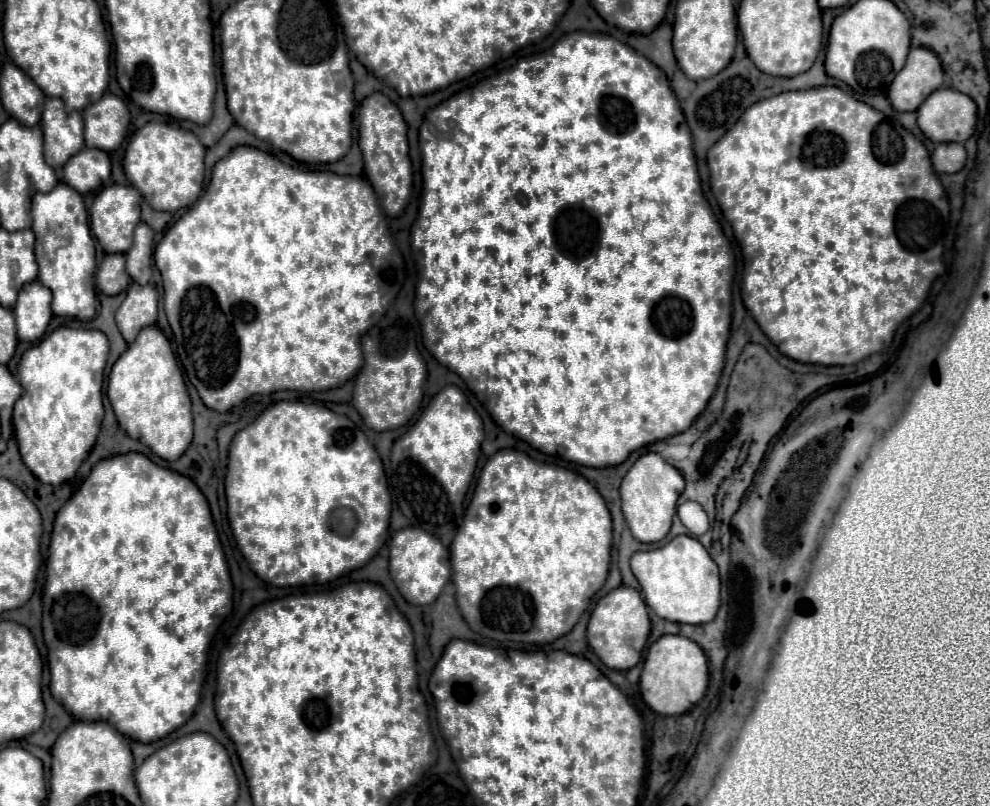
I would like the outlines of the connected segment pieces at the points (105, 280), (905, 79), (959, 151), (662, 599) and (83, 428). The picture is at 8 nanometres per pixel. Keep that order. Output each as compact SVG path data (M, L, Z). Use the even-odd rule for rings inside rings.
M113 253L105 255L97 269L97 287L105 295L117 295L129 287L131 277L125 271L125 255Z
M913 47L907 63L889 87L889 101L895 111L917 111L929 93L943 85L943 67L937 55L925 47Z
M941 143L935 147L931 155L931 163L937 173L957 173L963 169L965 159L967 159L967 153L963 145L957 145L957 143Z
M677 535L665 547L637 551L631 557L631 571L637 577L645 603L663 619L675 623L703 625L713 621L719 609L719 569L705 547L691 535Z
M59 327L29 347L17 367L23 395L13 409L13 427L19 453L29 471L43 483L61 485L77 473L95 445L103 421L103 367L109 341L95 329Z

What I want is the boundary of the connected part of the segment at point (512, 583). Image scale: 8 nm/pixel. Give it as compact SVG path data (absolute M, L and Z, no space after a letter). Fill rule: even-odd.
M501 449L485 463L473 503L449 547L457 607L469 627L489 639L553 643L575 627L589 599L603 587L611 561L611 537L609 509L585 477L557 465L537 463L513 449Z

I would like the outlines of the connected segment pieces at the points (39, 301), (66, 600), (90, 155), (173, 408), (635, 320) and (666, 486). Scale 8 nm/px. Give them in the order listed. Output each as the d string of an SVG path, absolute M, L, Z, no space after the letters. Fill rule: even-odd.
M39 281L23 285L13 307L21 341L37 341L51 321L51 293Z
M125 453L115 455L109 459L99 461L89 477L81 483L77 493L59 509L51 543L49 543L49 557L47 557L47 579L43 589L43 631L47 631L47 659L49 659L49 671L51 671L51 695L61 701L61 705L77 719L81 721L109 721L119 733L123 733L129 739L151 743L157 741L177 727L181 727L195 711L199 703L201 683L203 683L203 667L205 667L205 651L209 647L209 641L217 629L217 625L225 619L225 615L231 611L231 603L227 597L233 595L233 583L229 577L229 569L225 563L225 555L215 531L215 545L213 545L213 519L209 511L209 503L199 491L199 487L185 475L157 467L153 461L149 461L141 453ZM95 601L105 601L105 607L95 605Z
M81 149L63 165L63 181L81 195L95 191L111 175L109 155L101 149Z
M159 327L141 329L137 341L115 361L109 373L107 397L127 435L147 445L161 459L175 461L189 447L193 439L191 399L171 345Z
M569 33L569 35L567 35L567 37L563 37L563 39L561 39L561 41L559 41L559 43L557 43L557 45L554 45L554 46L553 46L553 48L552 48L552 49L551 49L551 50L549 50L549 51L547 51L547 52L545 52L545 53L542 53L542 54L539 54L539 55L535 55L535 56L532 56L532 57L529 57L529 58L524 58L524 59L522 59L522 60L520 60L520 61L519 61L519 62L518 62L518 63L517 63L517 64L516 64L516 65L515 65L515 66L513 66L513 67L512 67L512 68L510 68L510 69L507 69L507 70L505 70L505 71L502 71L502 72L500 72L500 73L498 73L498 74L497 74L497 75L495 75L495 76L493 76L493 77L490 77L490 78L487 78L487 79L485 79L485 80L483 80L483 81L481 81L481 82L479 82L479 83L478 83L478 84L476 84L476 85L475 85L475 86L473 86L473 87L470 87L470 88L467 88L467 89L465 89L465 90L462 90L462 91L460 91L460 92L458 92L458 93L457 93L457 94L455 94L455 95L453 95L453 96L452 96L452 97L450 97L450 98L449 98L449 99L447 99L447 100L446 100L446 101L444 101L444 102L442 102L442 103L441 103L441 104L439 104L439 105L437 105L437 107L433 107L433 109L429 109L429 111L427 111L427 113L425 113L425 119L423 119L423 123L421 123L421 127L419 127L419 145L421 145L421 153L423 153L423 167L421 167L421 173L423 173L423 187L425 187L425 195L423 195L423 205L421 205L421 209L419 209L419 219L421 219L421 221L419 221L419 227L417 227L417 223L415 223L415 229L411 229L411 250L412 250L412 251L415 251L415 250L416 250L416 251L415 251L415 253L414 253L414 258L413 258L413 259L414 259L414 260L415 260L415 261L414 261L414 262L415 262L415 265L416 265L416 267L417 267L417 268L423 268L423 269L421 269L421 271L420 271L420 273L422 273L422 272L423 272L423 277L421 277L421 281L419 281L419 287L417 287L417 301L414 301L414 312L415 312L415 314L416 314L416 315L417 315L417 319L419 319L419 315L421 315L421 329L435 329L435 333L433 333L433 339L435 339L435 345L433 345L433 347L431 347L431 353L433 353L433 357L435 357L435 359L437 359L437 361L439 361L439 363L441 363L441 365L447 365L447 367L449 367L449 369L453 369L453 371L455 371L455 373L457 373L457 375L461 375L461 377L463 377L463 379L465 379L465 381L467 381L467 383L469 383L469 389L470 389L470 390L471 390L471 391L472 391L472 392L473 392L473 393L474 393L474 394L475 394L475 396L476 396L476 397L477 397L477 398L478 398L478 399L479 399L479 401L480 401L480 402L481 402L481 403L482 403L482 404L483 404L483 405L484 405L484 407L485 407L485 408L486 408L486 409L487 409L487 410L488 410L488 411L489 411L489 413L491 413L491 415L493 415L493 419L495 419L495 421L497 421L497 423L499 423L499 425L501 425L501 427L503 427L503 429L505 429L505 431L507 431L507 433L511 433L511 435L515 435L515 437L519 437L519 439L523 439L523 441L527 441L527 443L529 443L529 445L531 445L531 447L535 447L535 449L539 449L539 451L543 451L543 453L547 453L547 455L559 455L559 457L561 457L561 459L565 459L565 461L571 461L571 463L579 463L579 465L587 465L587 467L607 467L607 465L619 465L619 463L623 463L623 461L625 461L625 459L627 459L627 455L629 455L629 453L631 453L631 451L635 451L635 449L639 449L639 447L645 447L645 445L649 445L649 443L653 443L653 441L661 441L661 439L667 439L667 437L673 437L673 435L679 435L679 433L683 433L683 431L685 431L685 429L687 429L687 427L689 427L689 425L691 425L691 423L693 423L693 421L695 421L695 419L697 419L697 415L699 415L699 413L701 413L701 411L703 411L703 409L705 409L705 405L707 405L707 401L709 401L709 399L711 399L711 395L713 395L713 391L715 391L715 387L717 387L717 381L719 381L719 377L721 377L721 369L723 369L723 359L725 359L725 345L727 345L727 339L729 339L729 327L731 327L731 281L733 281L733 253L731 253L731 245L729 245L729 241L727 241L727 237L725 237L725 235L723 235L723 231L721 231L721 227L719 227L719 223L717 223L717 221L715 221L715 219L713 219L713 215L711 215L711 209L709 209L709 203L707 203L707 201L705 201L705 197L703 197L703 193L701 193L701 183L699 183L699 175L697 175L697 165L695 165L695 155L693 155L693 141L691 141L691 131L689 131L689 127L687 127L687 121L685 121L685 117L684 117L684 115L683 115L683 113L681 113L681 109L679 109L679 103L677 103L677 97L675 97L675 93L673 93L673 91L671 91L671 87L669 87L669 79L667 79L667 75L665 75L665 73L663 73L663 71L661 71L661 69L659 69L659 67L657 67L657 65L653 65L653 63L651 63L651 61L649 61L649 59L647 59L647 57L643 57L643 55L637 55L637 53L635 53L635 51L633 51L633 49L629 49L629 47L625 47L625 45L621 45L621 43L619 43L619 41L618 41L618 40L617 40L617 39L615 39L615 38L614 38L614 37L612 37L612 36L609 36L609 35L605 35L605 34L602 34L602 35L599 35L599 33Z
M645 453L633 463L633 467L627 471L627 475L621 481L619 495L623 501L621 505L623 517L637 541L655 543L669 533L671 519L677 511L679 489L683 487L685 487L685 481L681 477L681 471L677 471L657 453Z

